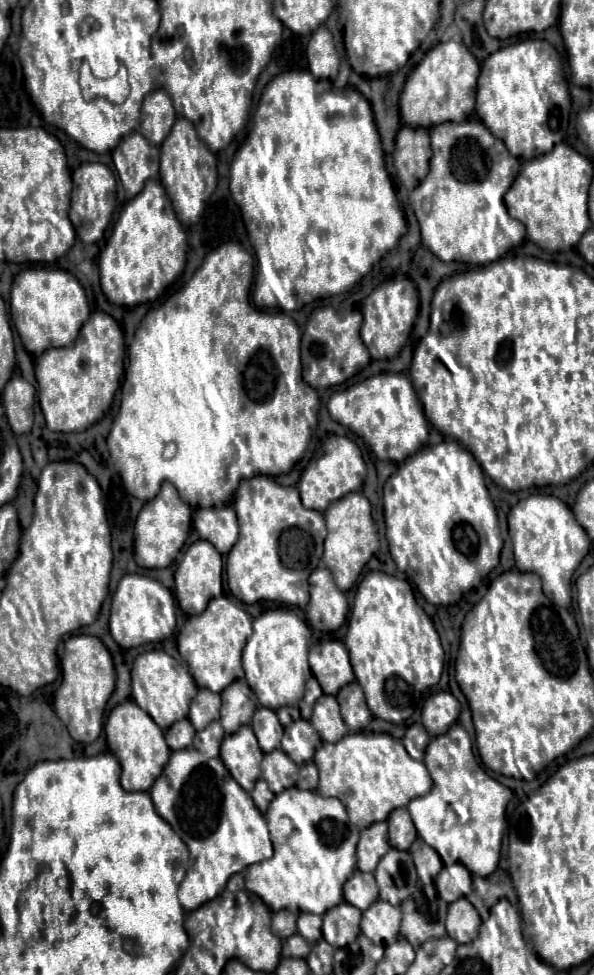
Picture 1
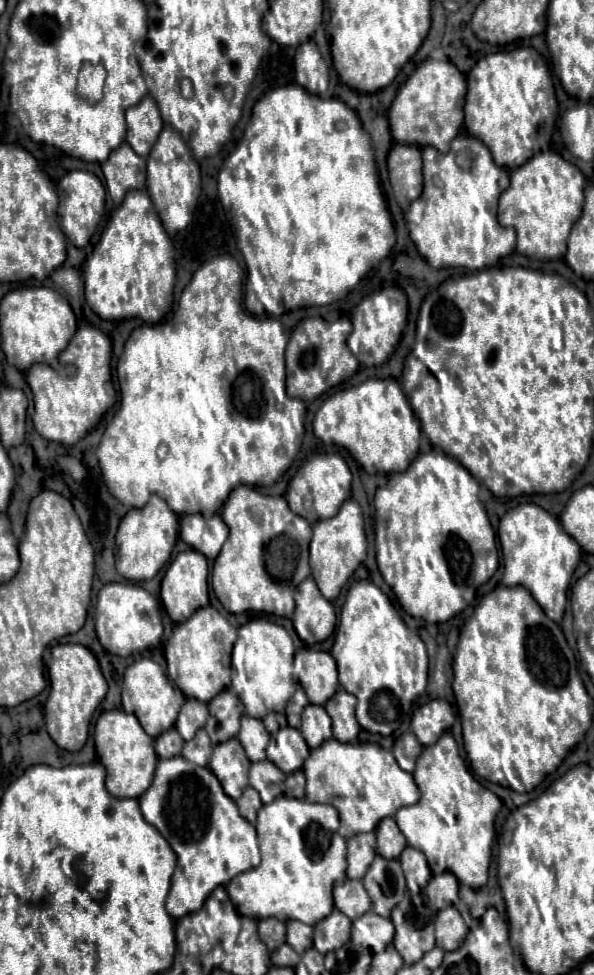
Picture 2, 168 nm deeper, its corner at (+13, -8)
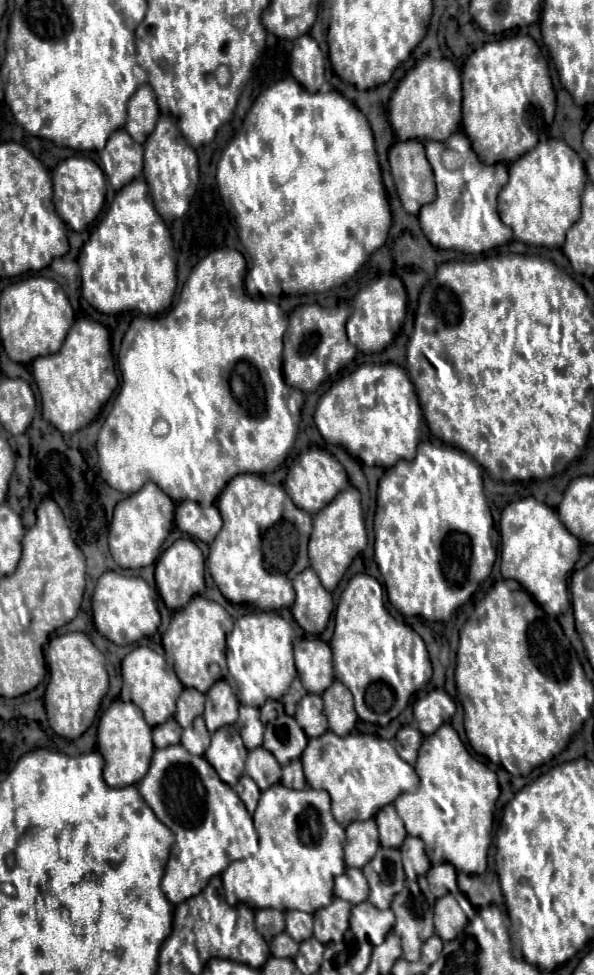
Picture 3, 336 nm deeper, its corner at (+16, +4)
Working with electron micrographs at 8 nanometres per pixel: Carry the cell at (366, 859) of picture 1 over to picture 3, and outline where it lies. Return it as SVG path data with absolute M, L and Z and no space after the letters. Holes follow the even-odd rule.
M374 819L354 821L346 827L346 847L344 847L346 867L364 867L378 847L380 843Z

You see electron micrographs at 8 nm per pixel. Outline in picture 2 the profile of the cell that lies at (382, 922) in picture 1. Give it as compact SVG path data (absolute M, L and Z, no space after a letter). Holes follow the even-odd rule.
M367 911L363 917L353 921L351 941L369 949L371 953L381 953L393 941L393 923L391 919Z

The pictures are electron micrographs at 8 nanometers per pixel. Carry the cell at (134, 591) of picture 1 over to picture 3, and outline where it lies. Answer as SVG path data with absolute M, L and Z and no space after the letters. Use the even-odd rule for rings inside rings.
M106 571L94 589L92 611L96 629L116 645L130 645L142 637L156 633L160 625L155 591L142 577L126 577L116 571Z

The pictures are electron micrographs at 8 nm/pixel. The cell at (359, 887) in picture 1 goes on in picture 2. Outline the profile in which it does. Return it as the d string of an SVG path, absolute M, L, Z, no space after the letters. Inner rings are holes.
M345 879L343 883L335 885L333 899L335 899L335 907L341 913L345 913L349 919L357 919L371 909L371 899L363 883L355 879Z

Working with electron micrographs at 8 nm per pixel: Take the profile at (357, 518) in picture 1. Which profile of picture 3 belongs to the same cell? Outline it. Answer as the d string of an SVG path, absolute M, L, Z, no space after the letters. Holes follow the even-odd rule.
M348 487L336 495L336 499L326 505L320 513L314 515L314 529L310 535L310 567L318 573L322 585L328 591L334 591L338 581L344 577L346 569L354 561L354 557L366 549L368 537L366 537L366 527L364 527L364 517L362 517L362 505L360 505L360 493L354 487Z

